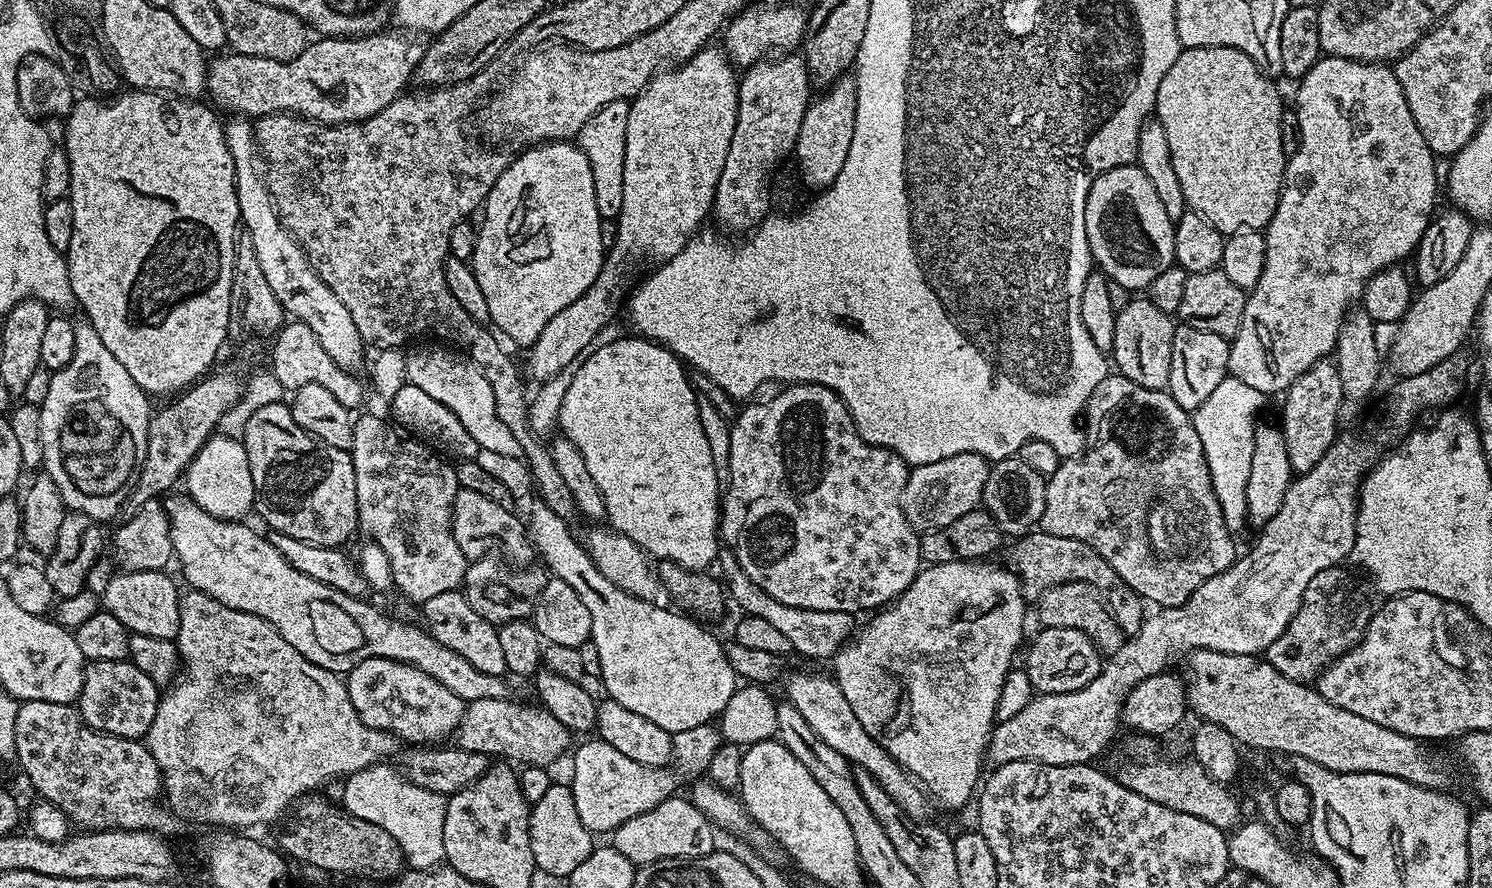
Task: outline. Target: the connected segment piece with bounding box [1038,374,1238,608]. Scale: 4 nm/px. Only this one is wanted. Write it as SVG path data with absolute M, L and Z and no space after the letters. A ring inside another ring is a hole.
M1109 374L1100 385L1094 390L1094 394L1090 394L1086 405L1086 440L1087 444L1083 452L1075 458L1065 459L1058 466L1058 470L1054 470L1054 474L1047 477L1046 480L1046 506L1042 510L1042 518L1040 519L1039 531L1046 534L1058 534L1058 538L1074 538L1078 542L1086 542L1086 546L1093 548L1098 554L1102 554L1102 558L1106 558L1106 562L1110 562L1110 566L1114 566L1116 573L1126 582L1126 586L1130 586L1133 592L1140 595L1141 600L1152 606L1160 608L1177 608L1187 602L1194 590L1198 586L1202 586L1202 582L1206 582L1210 578L1214 578L1214 574L1225 572L1227 568L1232 567L1238 559L1238 551L1236 552L1236 544L1233 533L1228 531L1224 515L1220 509L1220 503L1216 497L1216 491L1212 486L1210 478L1210 470L1206 462L1206 454L1202 450L1202 438L1198 438L1198 430L1194 430L1194 422L1191 415L1182 406L1178 406L1178 402L1174 402L1174 398L1166 390L1159 388L1147 388L1146 386L1138 386L1138 382L1130 382L1130 378L1119 374ZM1152 500L1161 500L1164 504L1169 504L1176 511L1176 516L1180 519L1180 524L1184 527L1184 536L1188 539L1188 553L1181 560L1172 560L1169 564L1159 564L1158 561L1152 560L1154 549L1148 543L1148 517Z

